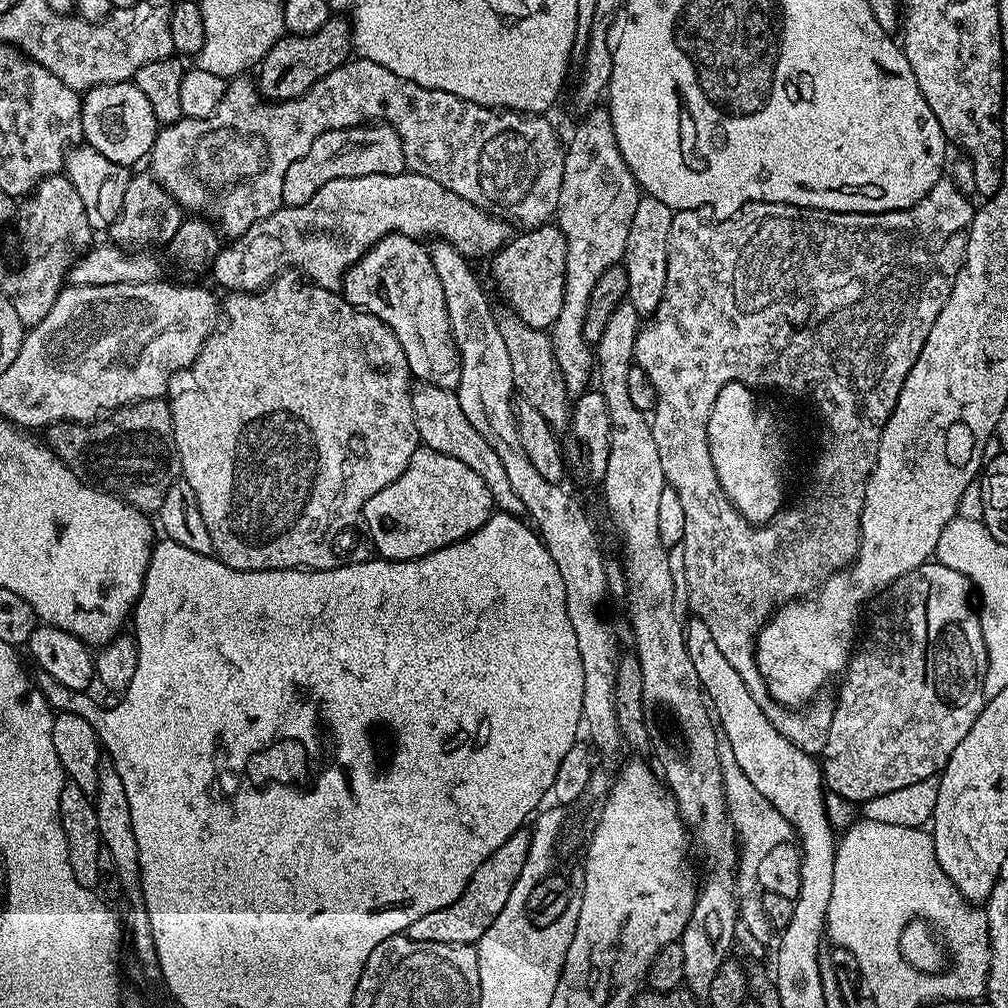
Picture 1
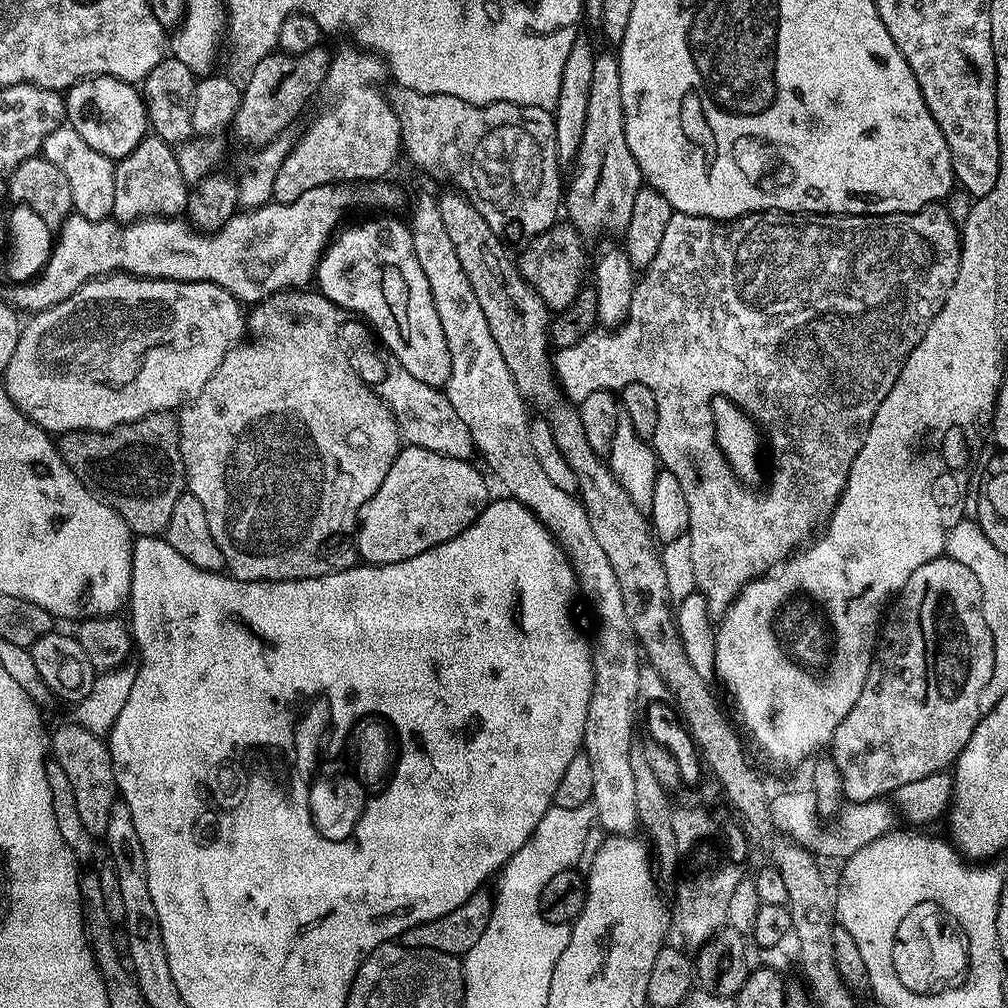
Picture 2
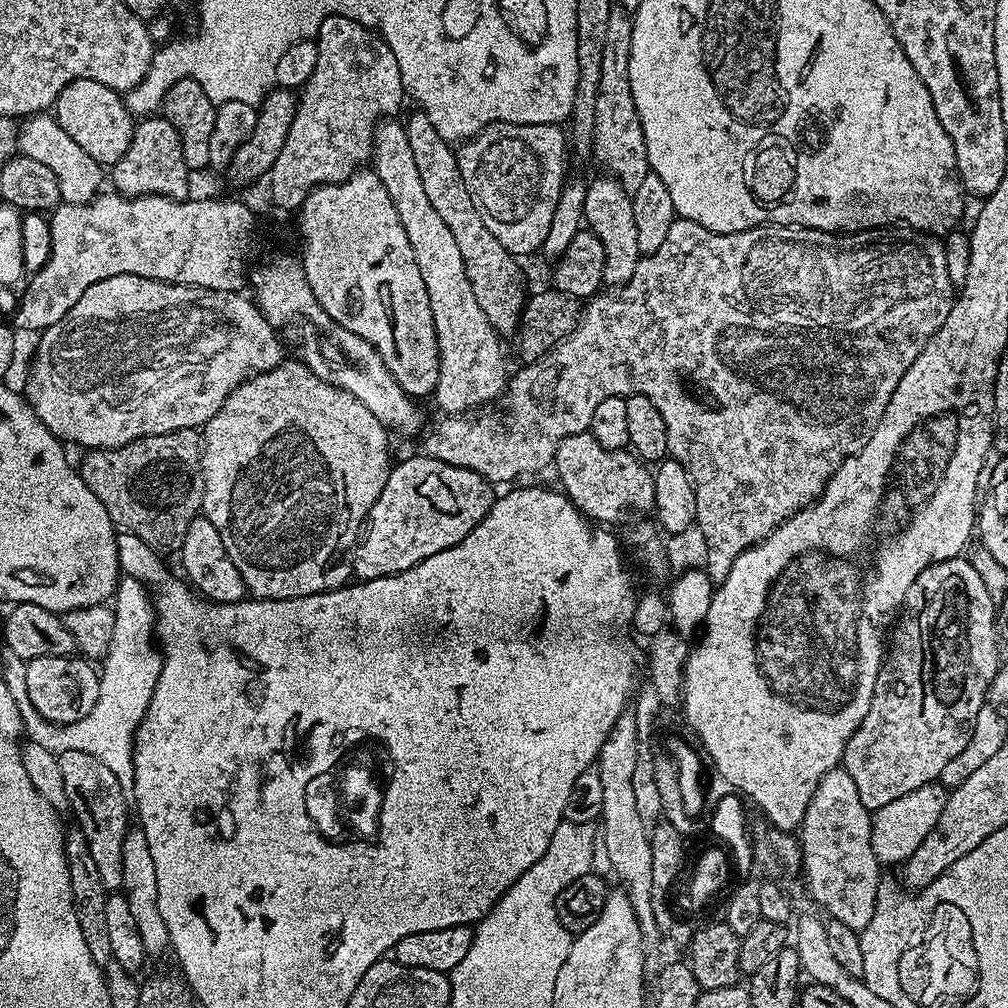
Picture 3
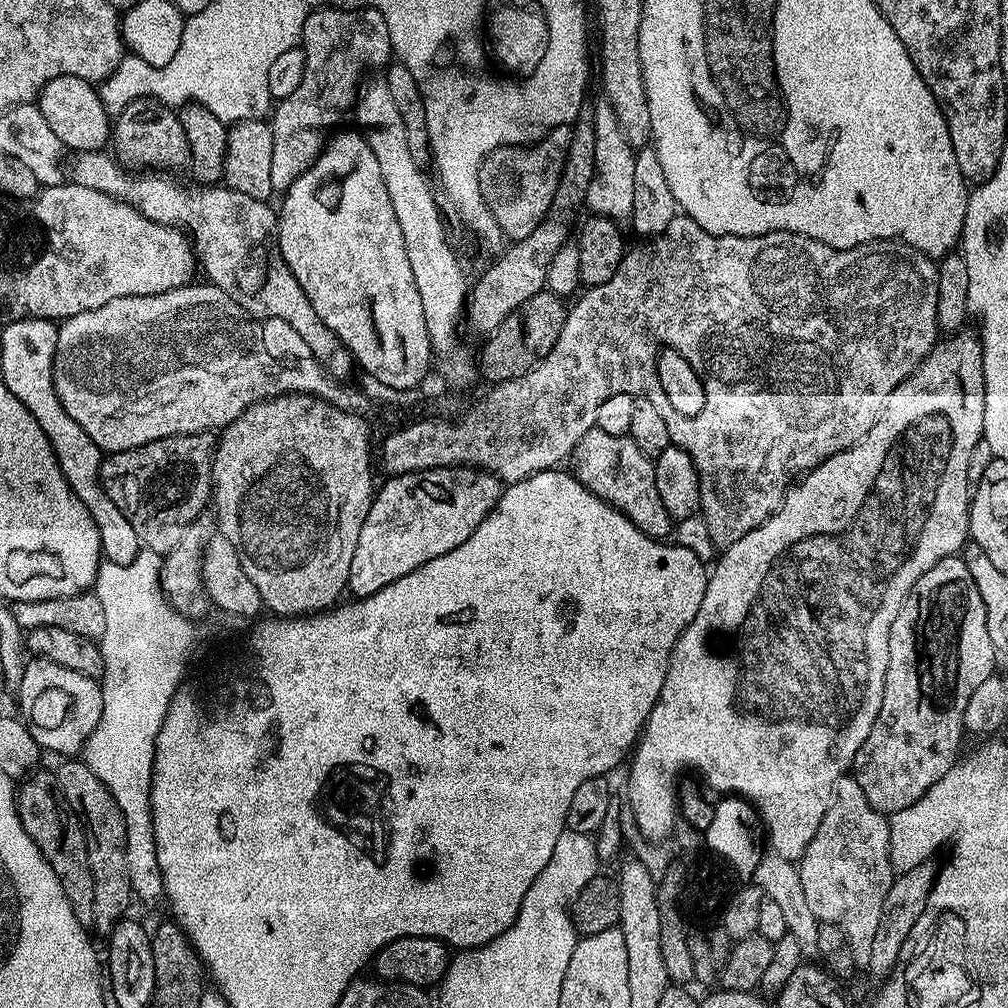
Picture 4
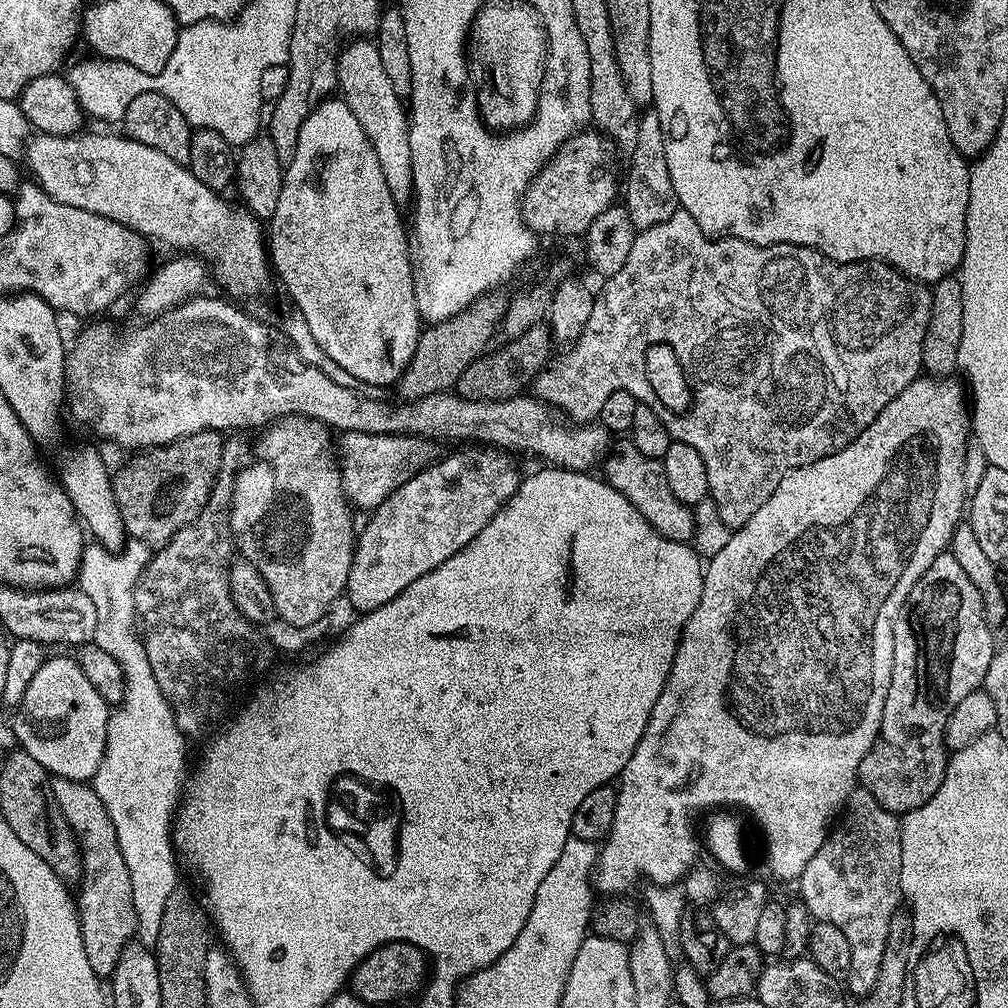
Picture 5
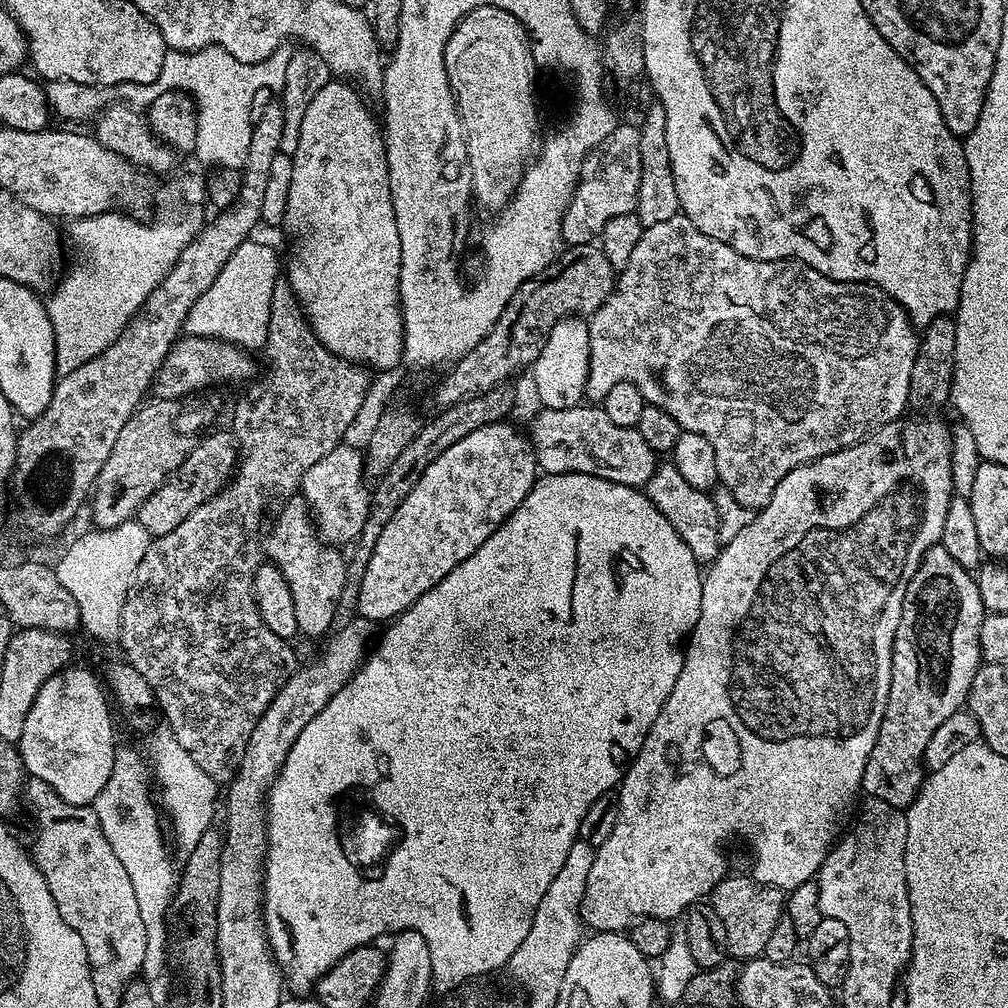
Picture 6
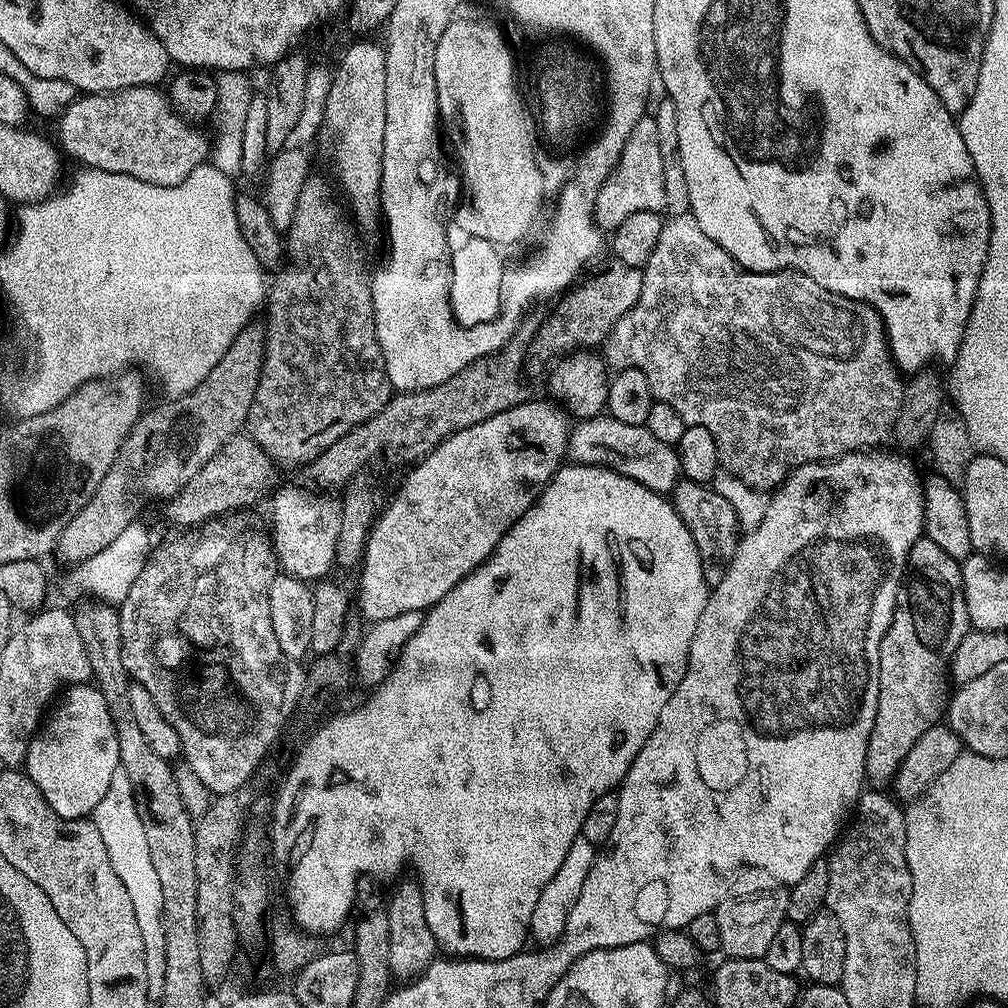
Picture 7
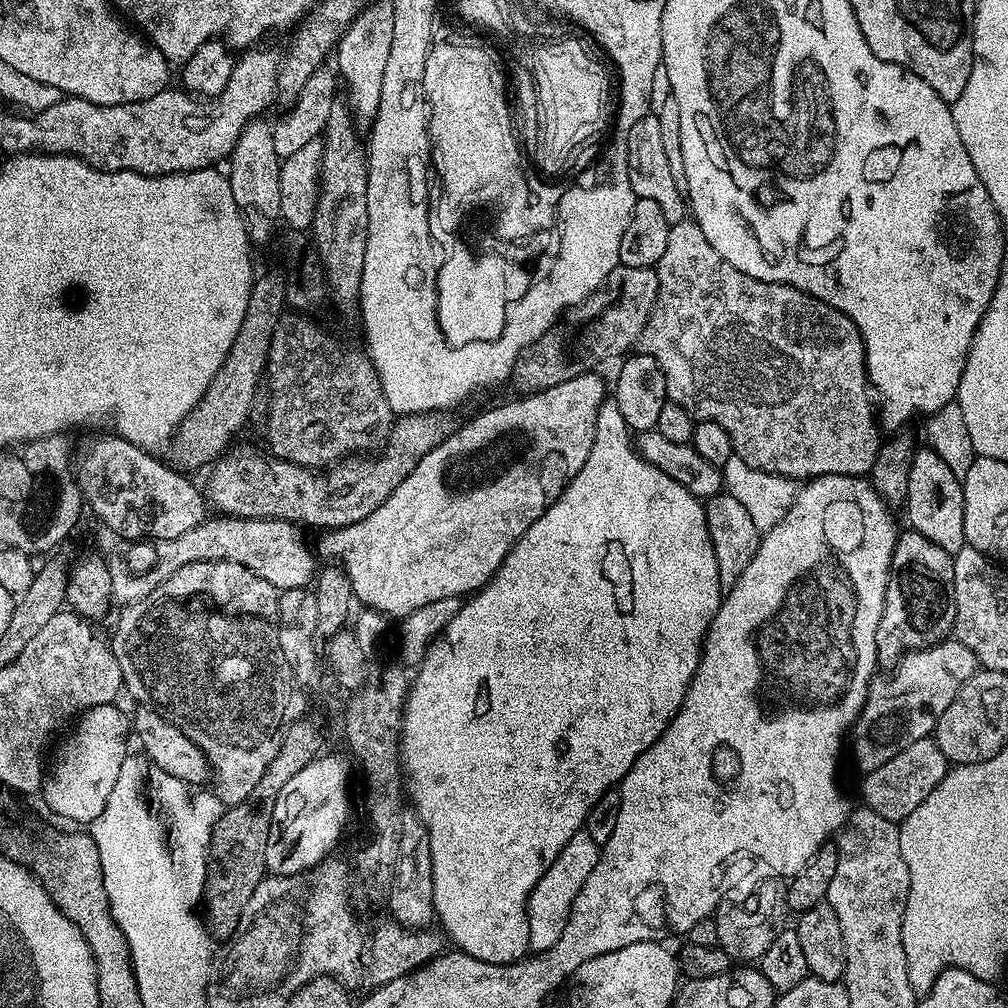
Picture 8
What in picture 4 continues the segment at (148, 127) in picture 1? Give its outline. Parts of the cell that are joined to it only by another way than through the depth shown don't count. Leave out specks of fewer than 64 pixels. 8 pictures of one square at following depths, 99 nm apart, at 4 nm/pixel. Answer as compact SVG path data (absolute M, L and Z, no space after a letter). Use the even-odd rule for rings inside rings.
M77 76L54 78L46 82L46 86L40 91L38 107L50 130L54 130L60 145L65 149L72 148L73 153L99 151L105 147L107 140L109 143L113 135L113 121L109 112L104 109L97 85L93 81Z

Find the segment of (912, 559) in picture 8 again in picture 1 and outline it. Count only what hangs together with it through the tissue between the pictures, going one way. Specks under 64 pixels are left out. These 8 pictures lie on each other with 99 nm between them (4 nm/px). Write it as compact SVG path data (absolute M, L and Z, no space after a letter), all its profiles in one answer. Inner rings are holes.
M929 562L910 570L893 584L889 584L875 597L871 605L872 617L868 620L868 633L859 641L854 655L848 663L844 685L840 688L840 701L835 701L830 722L830 738L826 738L826 746L822 753L823 782L829 793L836 793L851 802L863 802L904 786L911 786L924 779L930 779L944 771L950 754L954 754L954 746L966 738L970 726L983 710L986 697L984 695L984 679L988 669L988 651L982 634L980 617L974 607L974 589L968 579L958 570L950 570L950 566L939 562Z

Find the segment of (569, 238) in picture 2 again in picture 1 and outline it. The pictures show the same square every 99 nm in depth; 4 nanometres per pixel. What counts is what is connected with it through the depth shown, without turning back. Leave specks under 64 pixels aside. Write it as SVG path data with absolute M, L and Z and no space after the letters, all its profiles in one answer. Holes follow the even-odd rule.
M555 223L542 224L513 235L508 243L491 257L492 280L504 295L503 303L535 328L551 329L562 311L566 290L566 237Z

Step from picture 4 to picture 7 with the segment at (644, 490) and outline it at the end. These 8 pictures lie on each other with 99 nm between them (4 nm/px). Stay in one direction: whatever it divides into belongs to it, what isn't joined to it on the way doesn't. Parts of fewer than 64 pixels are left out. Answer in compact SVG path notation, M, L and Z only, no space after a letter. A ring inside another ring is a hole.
M684 478L670 493L672 505L678 510L682 522L690 530L694 542L702 558L702 570L709 589L718 587L726 574L728 564L734 558L737 546L740 545L742 529L734 512L734 506L722 498L707 484L696 484L693 480Z

